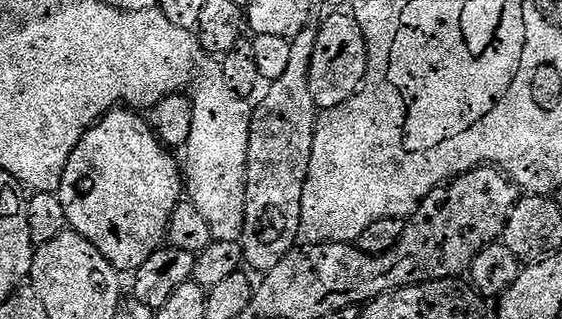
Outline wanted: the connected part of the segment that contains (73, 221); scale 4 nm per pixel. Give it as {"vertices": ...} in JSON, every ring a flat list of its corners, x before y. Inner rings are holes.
{"vertices":[[118,106,111,109,106,116,102,116,96,124,92,124,85,131,79,146,75,146,75,150,71,150,71,158,67,158,67,166,63,170,61,187,57,189,55,195,63,202,63,210,69,219,68,227,83,238,93,236,93,240,97,240,94,246,97,247,98,244,101,244,99,248,105,248,105,252,109,252,109,260,113,263,118,273,132,274,136,272,139,266,143,266,143,262,147,262,147,258,151,258,151,254,155,254,157,249,166,243,169,219,175,210,175,206,181,203,183,199,183,172,182,169,181,172,177,169,177,160,173,156,176,155,161,143,161,139,154,134,148,119,140,111,128,106]]}

